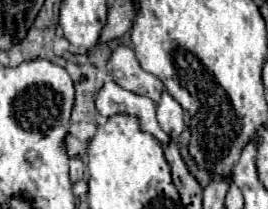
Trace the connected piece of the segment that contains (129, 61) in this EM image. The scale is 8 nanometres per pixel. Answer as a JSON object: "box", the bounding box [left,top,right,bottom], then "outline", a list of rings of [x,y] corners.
{"box":[107,44,163,102],"outline":[[[119,44],[113,52],[111,52],[111,58],[107,62],[107,70],[111,72],[111,78],[125,90],[129,92],[135,92],[135,94],[143,94],[147,98],[151,98],[153,102],[157,102],[157,98],[161,96],[161,90],[163,90],[163,82],[145,72],[137,58],[135,58],[135,52],[131,50],[131,46],[127,44]]]}

